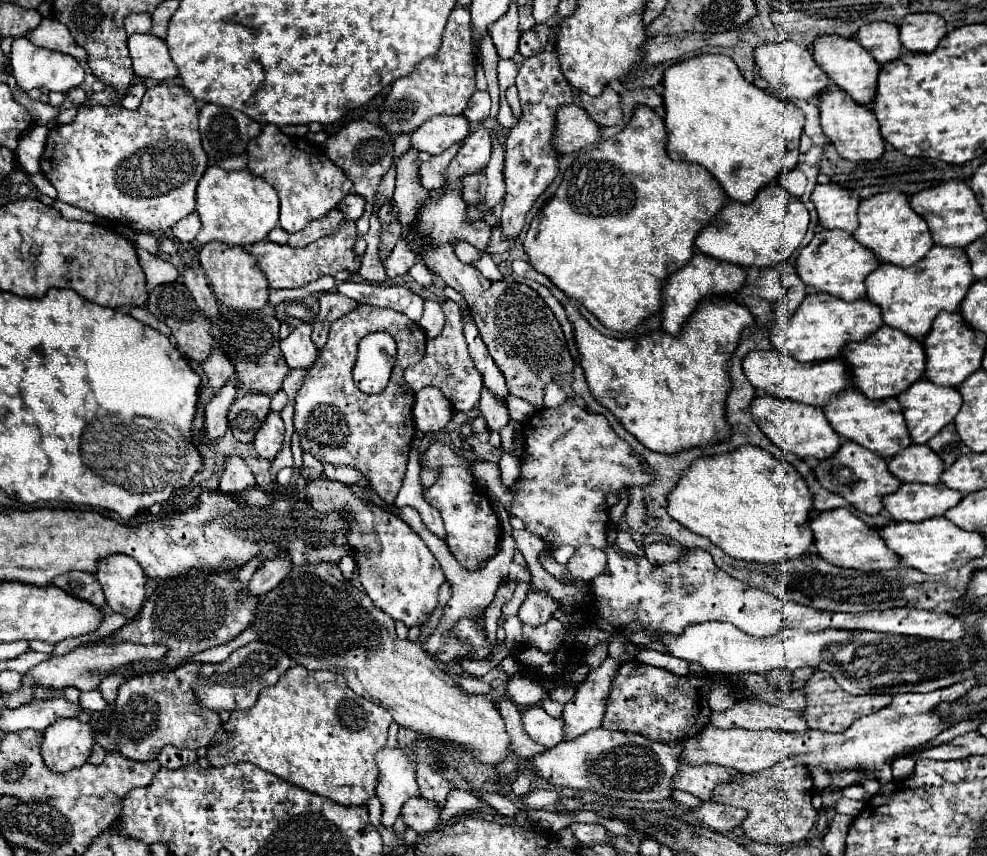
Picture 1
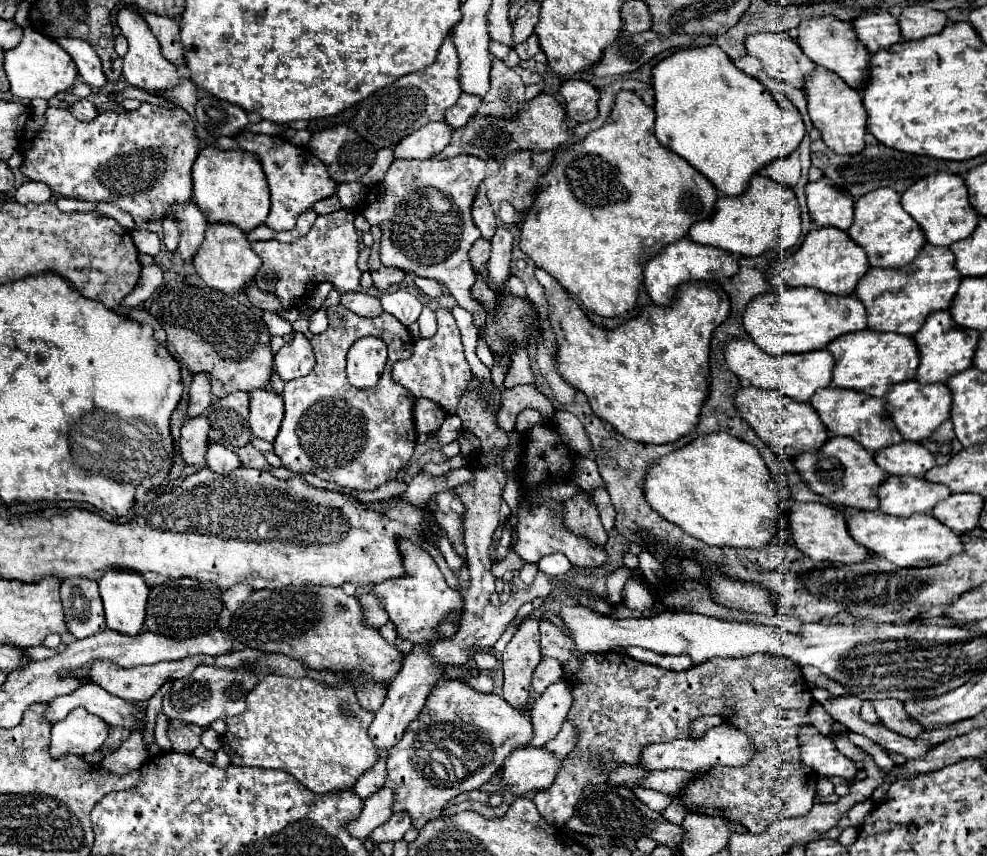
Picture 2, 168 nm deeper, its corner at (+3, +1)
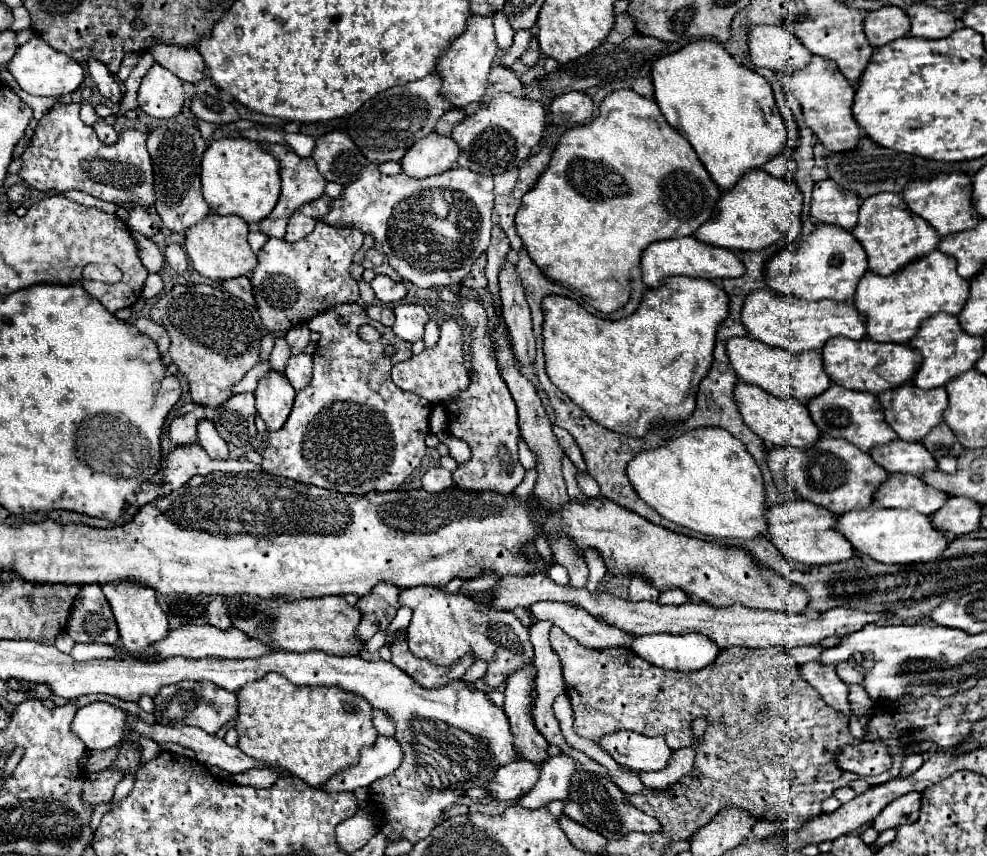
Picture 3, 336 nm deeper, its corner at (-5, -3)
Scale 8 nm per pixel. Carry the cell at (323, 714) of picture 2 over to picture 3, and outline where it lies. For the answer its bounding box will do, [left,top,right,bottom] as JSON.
[238,674,378,788]

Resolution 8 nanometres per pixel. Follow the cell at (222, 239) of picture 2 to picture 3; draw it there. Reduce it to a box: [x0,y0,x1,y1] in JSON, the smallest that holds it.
[184,212,256,282]

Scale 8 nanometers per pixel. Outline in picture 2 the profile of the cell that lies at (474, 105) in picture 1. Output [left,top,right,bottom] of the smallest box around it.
[446,94,482,128]

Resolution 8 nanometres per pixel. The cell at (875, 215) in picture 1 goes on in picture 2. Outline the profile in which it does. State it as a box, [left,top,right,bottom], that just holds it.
[848,188,926,268]

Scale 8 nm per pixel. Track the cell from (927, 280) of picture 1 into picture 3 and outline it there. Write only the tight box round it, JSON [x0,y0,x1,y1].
[854,250,968,344]

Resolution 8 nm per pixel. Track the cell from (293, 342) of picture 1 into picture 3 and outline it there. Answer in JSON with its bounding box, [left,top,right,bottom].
[284,352,312,390]

